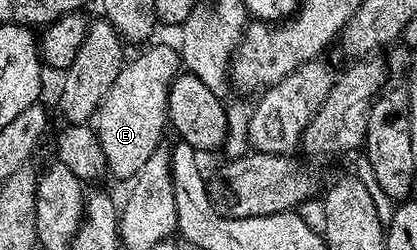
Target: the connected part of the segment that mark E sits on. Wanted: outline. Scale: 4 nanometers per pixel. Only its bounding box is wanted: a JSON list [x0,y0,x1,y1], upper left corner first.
[92,44,180,182]

